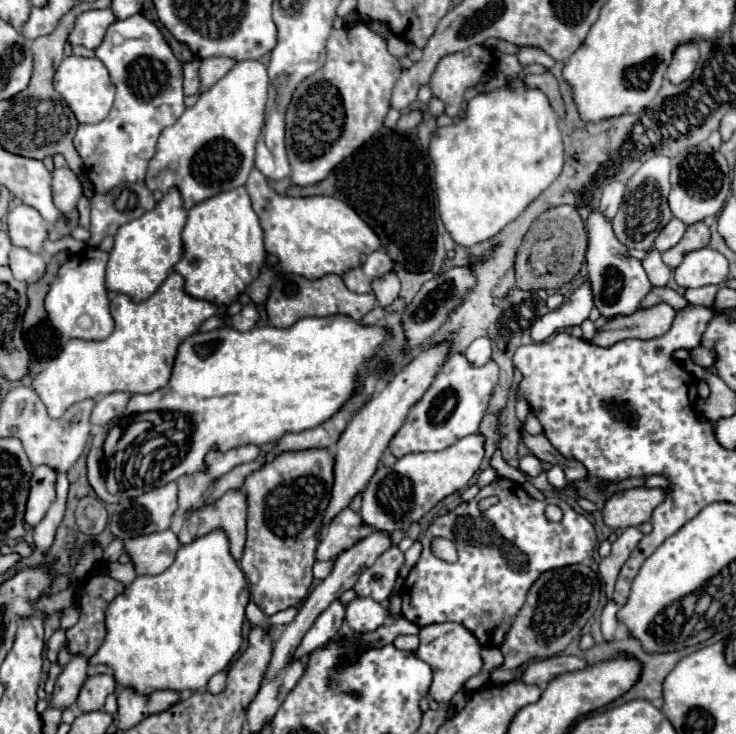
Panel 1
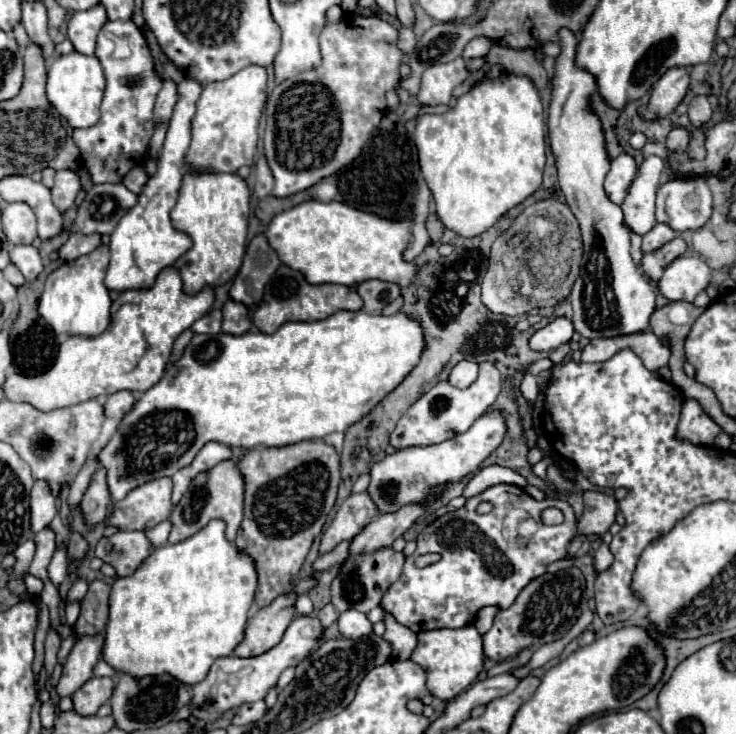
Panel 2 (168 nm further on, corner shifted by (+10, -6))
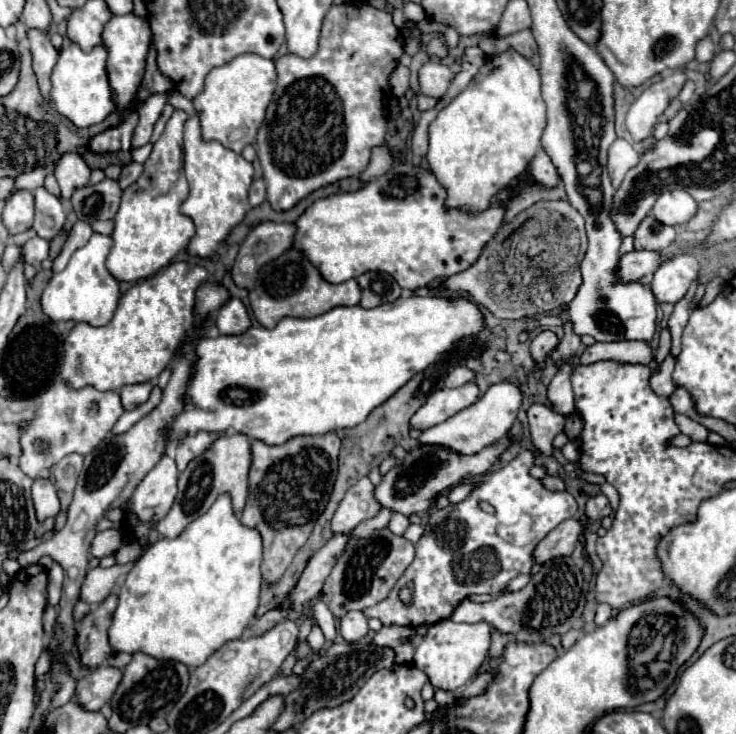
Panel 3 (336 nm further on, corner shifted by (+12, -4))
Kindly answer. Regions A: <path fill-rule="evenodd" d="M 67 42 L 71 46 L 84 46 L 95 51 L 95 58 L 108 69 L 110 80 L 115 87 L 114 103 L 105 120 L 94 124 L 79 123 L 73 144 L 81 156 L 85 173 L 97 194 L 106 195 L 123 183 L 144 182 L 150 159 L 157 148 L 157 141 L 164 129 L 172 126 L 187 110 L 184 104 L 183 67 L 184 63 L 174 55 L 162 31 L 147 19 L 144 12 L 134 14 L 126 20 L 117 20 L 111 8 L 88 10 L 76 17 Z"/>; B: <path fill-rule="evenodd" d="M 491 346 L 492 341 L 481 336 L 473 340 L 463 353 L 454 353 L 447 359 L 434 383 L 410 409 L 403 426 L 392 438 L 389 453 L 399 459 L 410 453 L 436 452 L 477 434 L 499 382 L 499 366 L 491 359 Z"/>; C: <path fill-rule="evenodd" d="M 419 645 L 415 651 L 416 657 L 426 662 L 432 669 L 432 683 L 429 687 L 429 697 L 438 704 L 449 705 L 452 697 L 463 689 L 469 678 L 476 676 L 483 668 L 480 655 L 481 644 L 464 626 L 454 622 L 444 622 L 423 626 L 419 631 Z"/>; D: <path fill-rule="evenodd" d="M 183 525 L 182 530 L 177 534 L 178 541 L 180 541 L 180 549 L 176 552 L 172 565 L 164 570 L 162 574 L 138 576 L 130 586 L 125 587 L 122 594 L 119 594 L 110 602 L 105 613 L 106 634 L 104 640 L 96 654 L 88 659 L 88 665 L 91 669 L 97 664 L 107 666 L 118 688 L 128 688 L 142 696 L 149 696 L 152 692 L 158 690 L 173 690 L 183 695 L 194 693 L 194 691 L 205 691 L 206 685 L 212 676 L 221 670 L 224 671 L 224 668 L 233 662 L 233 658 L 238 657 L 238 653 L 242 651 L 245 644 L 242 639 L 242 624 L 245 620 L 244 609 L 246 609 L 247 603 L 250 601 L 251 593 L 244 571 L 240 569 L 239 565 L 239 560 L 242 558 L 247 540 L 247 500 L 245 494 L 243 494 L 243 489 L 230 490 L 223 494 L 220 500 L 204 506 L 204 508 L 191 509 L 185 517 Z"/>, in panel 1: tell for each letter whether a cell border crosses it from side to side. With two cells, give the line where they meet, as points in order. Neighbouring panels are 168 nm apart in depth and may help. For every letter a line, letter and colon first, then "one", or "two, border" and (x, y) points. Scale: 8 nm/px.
A: two, border (116, 20), (105, 30), (95, 50)
B: two, border (463, 353), (475, 365), (481, 365), (491, 359)
C: one
D: two, border (180, 545), (188, 543), (214, 529), (220, 529), (227, 538), (229, 553), (238, 561)

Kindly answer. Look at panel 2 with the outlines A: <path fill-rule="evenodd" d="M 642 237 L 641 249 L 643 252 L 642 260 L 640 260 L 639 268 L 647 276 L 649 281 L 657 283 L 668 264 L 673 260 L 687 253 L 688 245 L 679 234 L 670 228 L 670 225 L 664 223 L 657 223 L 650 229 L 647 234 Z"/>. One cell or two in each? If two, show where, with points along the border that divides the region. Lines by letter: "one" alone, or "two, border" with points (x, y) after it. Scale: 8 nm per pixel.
A: two, border (678, 236), (652, 251), (643, 253)

